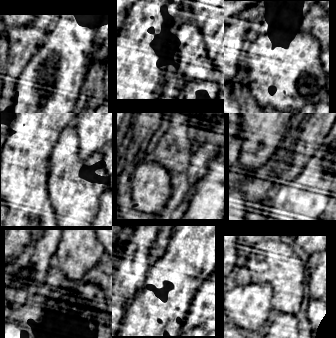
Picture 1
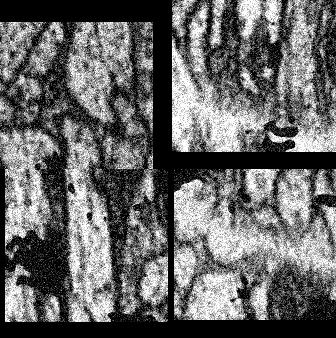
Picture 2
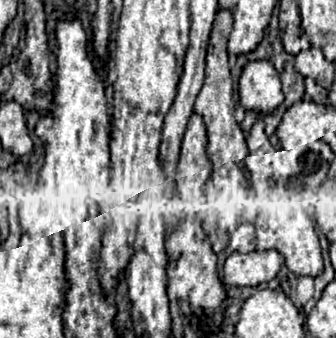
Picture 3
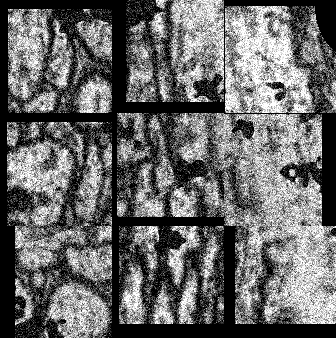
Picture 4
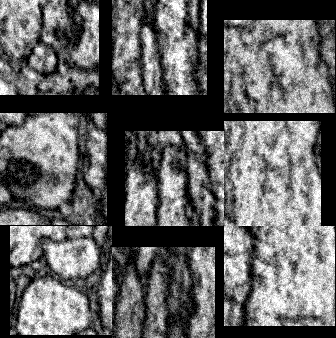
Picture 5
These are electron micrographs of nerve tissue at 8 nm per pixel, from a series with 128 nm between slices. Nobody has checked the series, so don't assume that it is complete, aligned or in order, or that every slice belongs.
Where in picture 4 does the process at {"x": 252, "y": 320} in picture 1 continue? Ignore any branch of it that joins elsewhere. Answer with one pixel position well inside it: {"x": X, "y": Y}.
{"x": 97, "y": 264}

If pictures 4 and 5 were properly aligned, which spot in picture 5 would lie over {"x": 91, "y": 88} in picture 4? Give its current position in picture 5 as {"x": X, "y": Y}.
{"x": 88, "y": 44}

